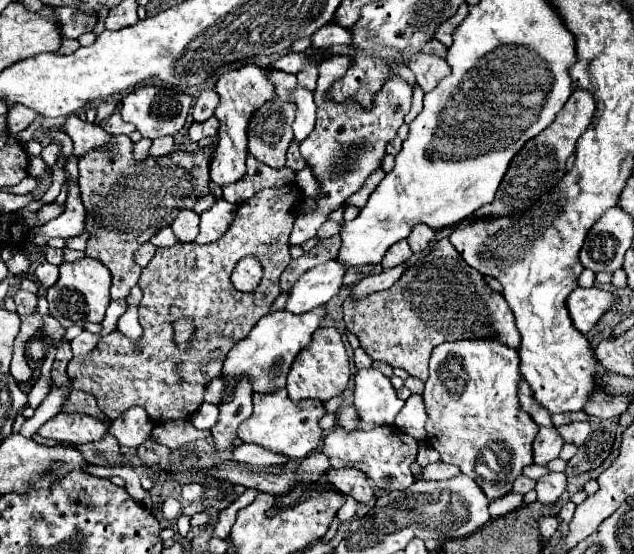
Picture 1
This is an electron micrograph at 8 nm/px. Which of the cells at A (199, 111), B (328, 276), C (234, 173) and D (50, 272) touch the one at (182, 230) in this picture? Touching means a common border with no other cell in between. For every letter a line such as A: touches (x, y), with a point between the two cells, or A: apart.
A: apart
B: apart
C: apart
D: apart

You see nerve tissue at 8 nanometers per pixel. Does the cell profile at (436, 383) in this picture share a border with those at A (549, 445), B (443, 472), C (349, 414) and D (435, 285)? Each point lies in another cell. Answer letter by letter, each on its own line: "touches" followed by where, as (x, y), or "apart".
A: touches (531, 444)
B: touches (454, 465)
C: apart
D: touches (461, 339)

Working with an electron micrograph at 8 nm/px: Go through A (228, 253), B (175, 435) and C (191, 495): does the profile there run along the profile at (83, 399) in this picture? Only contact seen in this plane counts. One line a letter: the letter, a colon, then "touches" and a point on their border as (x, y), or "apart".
A: touches (95, 400)
B: apart
C: apart

